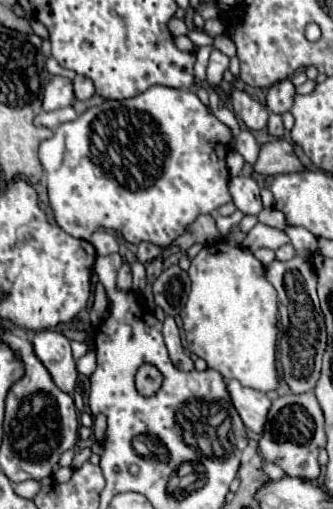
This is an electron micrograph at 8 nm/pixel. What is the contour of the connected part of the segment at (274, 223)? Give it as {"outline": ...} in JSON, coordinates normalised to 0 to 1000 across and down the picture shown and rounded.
{"outline":[[[790,409],[772,428],[778,428],[784,440],[802,440],[802,444],[814,444],[814,448],[832,448],[832,452],[856,452],[856,448],[862,448],[856,424],[850,424],[850,417],[838,417],[838,413]]]}

